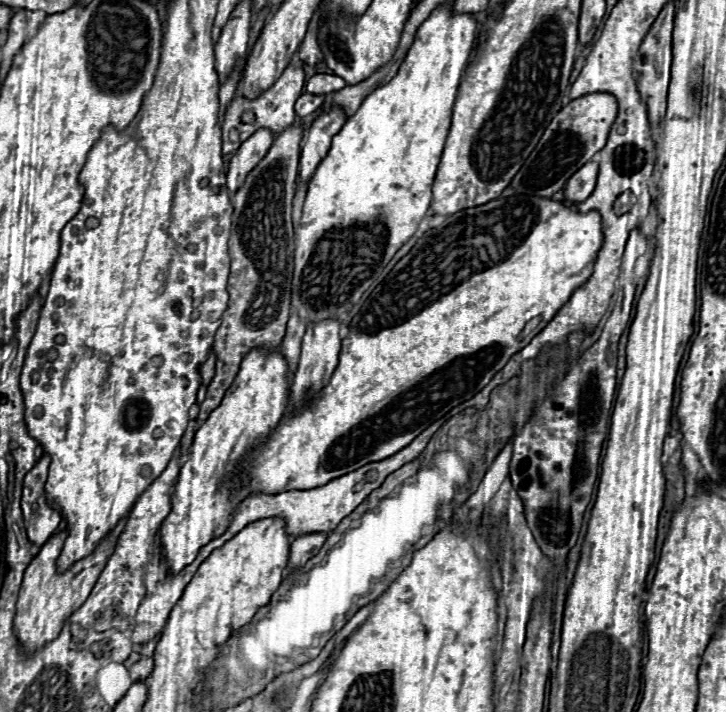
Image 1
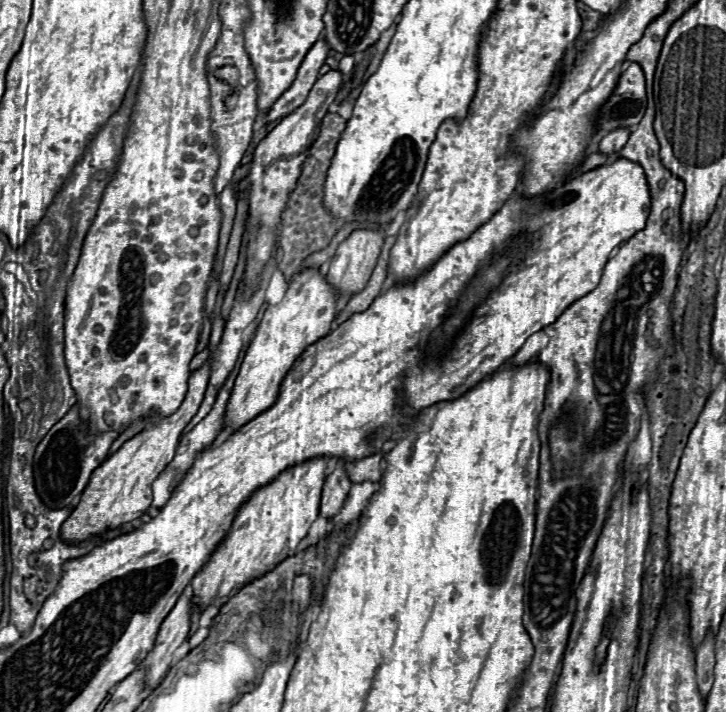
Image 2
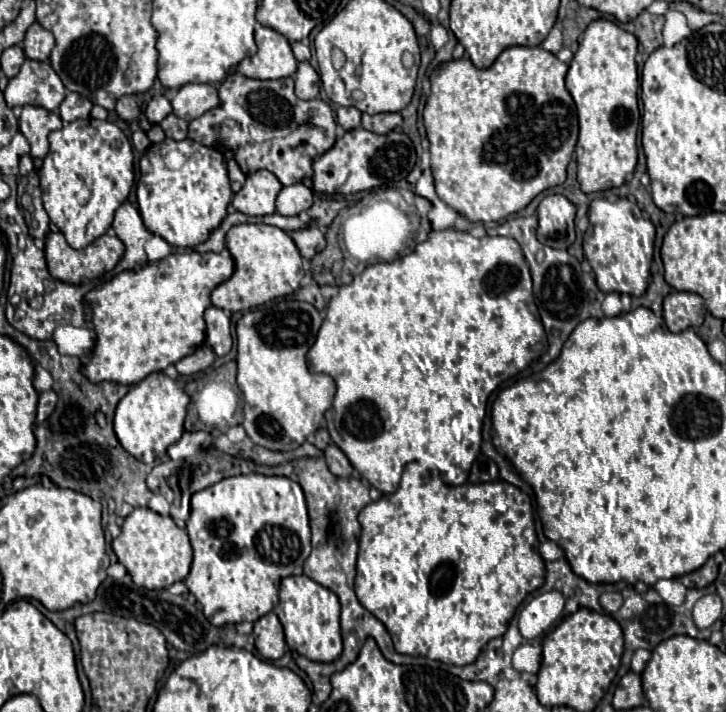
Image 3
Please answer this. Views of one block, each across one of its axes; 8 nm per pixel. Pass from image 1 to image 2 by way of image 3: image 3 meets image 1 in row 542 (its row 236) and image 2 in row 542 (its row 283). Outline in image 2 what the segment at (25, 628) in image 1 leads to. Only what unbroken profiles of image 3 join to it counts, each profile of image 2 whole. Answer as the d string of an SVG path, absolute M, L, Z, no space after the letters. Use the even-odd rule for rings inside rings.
M210 362L202 364L188 382L188 394L182 402L182 406L166 418L160 418L156 422L150 422L148 428L112 454L106 462L102 462L90 476L90 482L86 484L80 502L76 504L74 512L66 518L66 522L60 526L60 538L68 544L78 544L82 540L88 540L92 536L102 534L104 530L114 530L120 528L126 522L134 522L152 504L152 482L156 476L172 462L172 456L178 446L178 438L186 424L192 420L192 416L198 412L198 406L204 398L204 388L208 384L208 372L210 372Z

